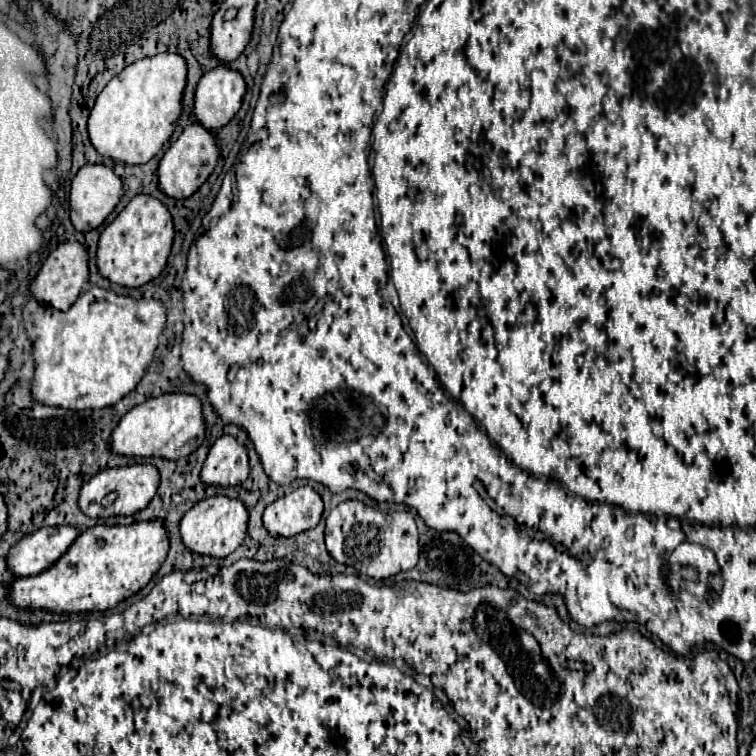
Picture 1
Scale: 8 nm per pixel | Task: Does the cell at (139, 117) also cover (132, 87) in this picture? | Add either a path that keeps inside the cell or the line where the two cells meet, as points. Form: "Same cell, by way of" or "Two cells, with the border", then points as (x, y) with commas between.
Same cell, by way of (134, 103)

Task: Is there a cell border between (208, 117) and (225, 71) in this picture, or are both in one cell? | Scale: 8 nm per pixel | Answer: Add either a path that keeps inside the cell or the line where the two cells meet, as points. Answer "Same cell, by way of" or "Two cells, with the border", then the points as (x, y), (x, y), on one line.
Same cell, by way of (205, 94)

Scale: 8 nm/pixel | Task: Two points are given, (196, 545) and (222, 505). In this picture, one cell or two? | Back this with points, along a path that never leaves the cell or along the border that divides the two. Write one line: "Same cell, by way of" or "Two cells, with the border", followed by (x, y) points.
Same cell, by way of (201, 542)

